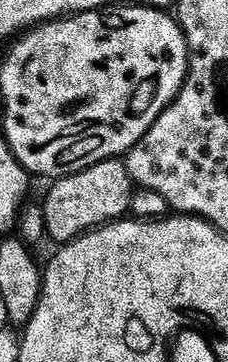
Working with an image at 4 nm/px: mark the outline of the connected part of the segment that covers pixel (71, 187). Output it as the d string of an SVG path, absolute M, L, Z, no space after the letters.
M123 159L103 160L72 176L57 179L53 184L56 185L42 200L42 207L47 235L53 236L57 245L67 245L69 240L77 236L101 228L103 224L111 224L114 220L123 220L129 215L134 185Z

